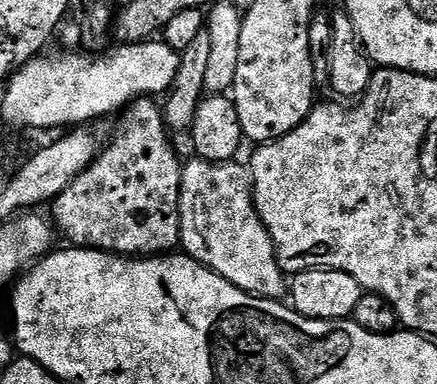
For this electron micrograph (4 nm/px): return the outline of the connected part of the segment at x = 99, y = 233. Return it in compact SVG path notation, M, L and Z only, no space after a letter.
M139 98L123 109L120 133L101 147L96 161L86 169L62 194L56 197L50 208L55 227L76 246L95 248L101 252L127 254L129 257L147 258L168 254L180 244L180 173L182 160L172 149L173 137L164 123L161 105L152 98Z

